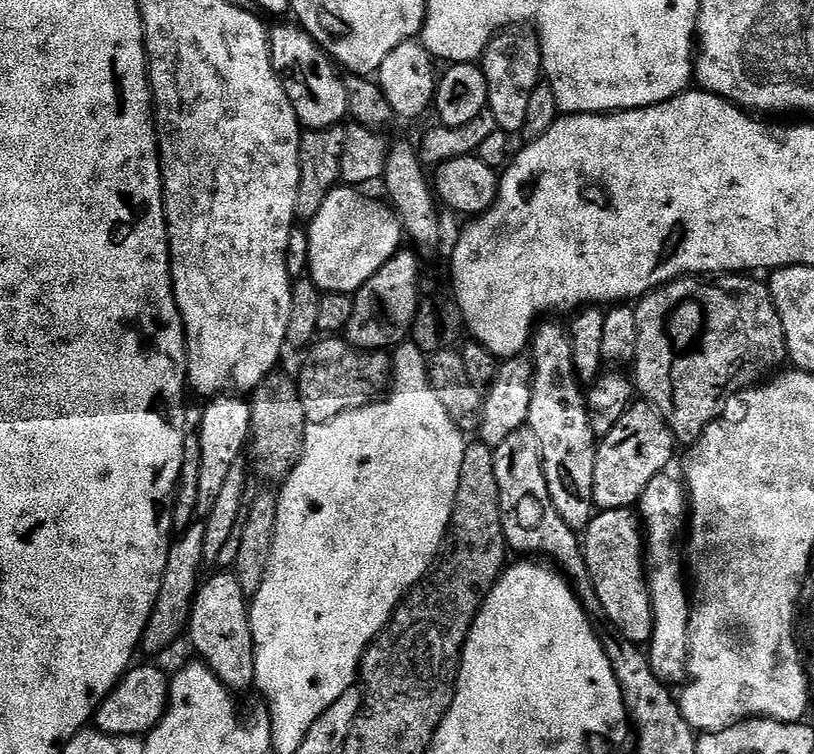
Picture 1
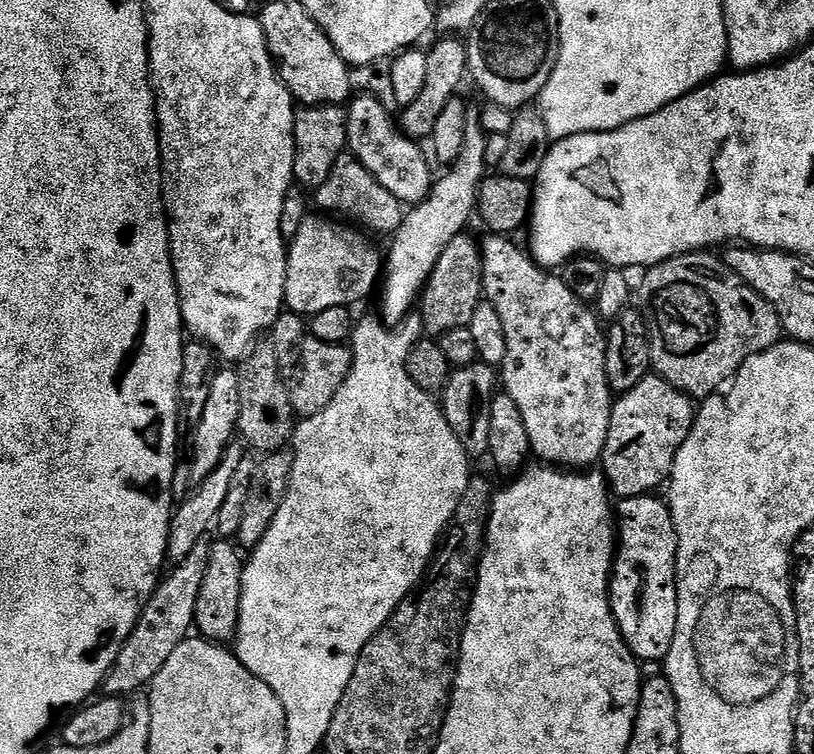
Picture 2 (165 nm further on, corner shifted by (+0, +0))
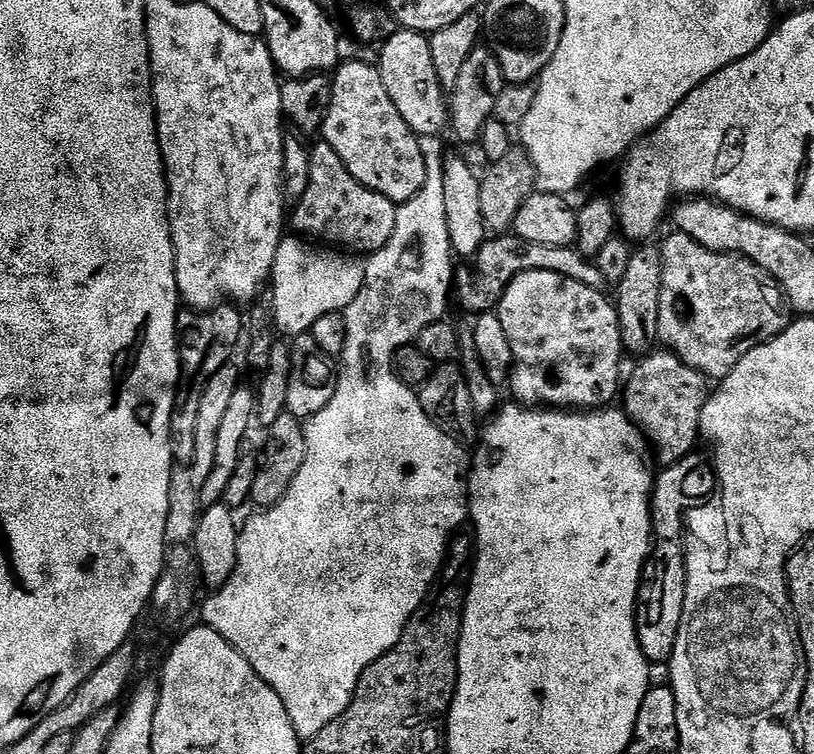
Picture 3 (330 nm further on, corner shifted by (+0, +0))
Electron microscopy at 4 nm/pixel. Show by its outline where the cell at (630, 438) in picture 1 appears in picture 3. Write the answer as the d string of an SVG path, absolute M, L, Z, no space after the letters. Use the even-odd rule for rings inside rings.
M667 350L653 351L637 364L640 365L629 380L627 377L622 388L623 411L644 433L651 451L653 448L661 460L659 463L664 466L676 464L697 447L696 436L698 440L702 410L710 395L710 381Z

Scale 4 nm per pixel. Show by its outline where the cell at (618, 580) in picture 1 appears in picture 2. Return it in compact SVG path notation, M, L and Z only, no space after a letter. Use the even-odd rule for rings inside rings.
M649 494L623 498L614 508L618 543L608 593L618 630L626 646L641 662L667 660L670 646L674 646L674 630L678 626L678 534L672 511L658 497Z

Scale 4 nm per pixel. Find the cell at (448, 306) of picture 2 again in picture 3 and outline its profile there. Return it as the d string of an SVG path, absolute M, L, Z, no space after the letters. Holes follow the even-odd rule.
M500 234L495 238L485 239L484 245L478 250L474 257L474 263L469 272L457 271L454 276L454 296L460 299L460 304L471 314L488 314L499 304L502 294L506 294L506 286L514 282L514 278L523 272L530 270L546 270L550 274L562 274L562 278L574 278L574 282L582 282L582 286L590 286L590 290L598 290L602 293L609 291L609 284L606 282L602 270L598 270L595 259L582 255L576 247L566 246L541 246L539 242L526 242L526 238L518 238L515 234Z

